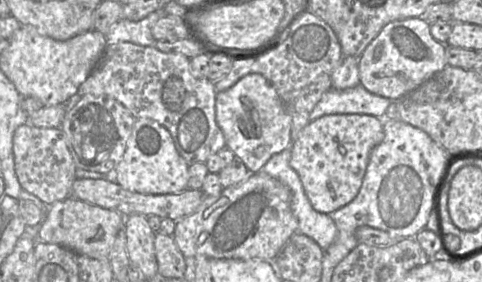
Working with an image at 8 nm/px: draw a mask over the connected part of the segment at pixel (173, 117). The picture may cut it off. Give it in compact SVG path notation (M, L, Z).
M130 42L108 44L99 62L77 91L77 96L85 95L107 95L120 102L135 119L157 121L169 131L178 153L188 165L206 163L212 155L226 148L224 134L216 122L215 85L206 78L195 78L190 72L190 59L182 54L164 53L154 47Z

